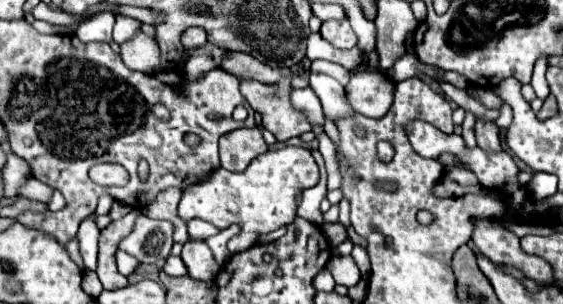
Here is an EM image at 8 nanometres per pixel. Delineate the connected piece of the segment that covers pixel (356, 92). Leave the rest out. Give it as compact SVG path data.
M358 65L350 73L346 95L358 113L368 117L382 117L382 113L392 105L392 87L394 85L386 79L386 75L382 75L382 71Z

